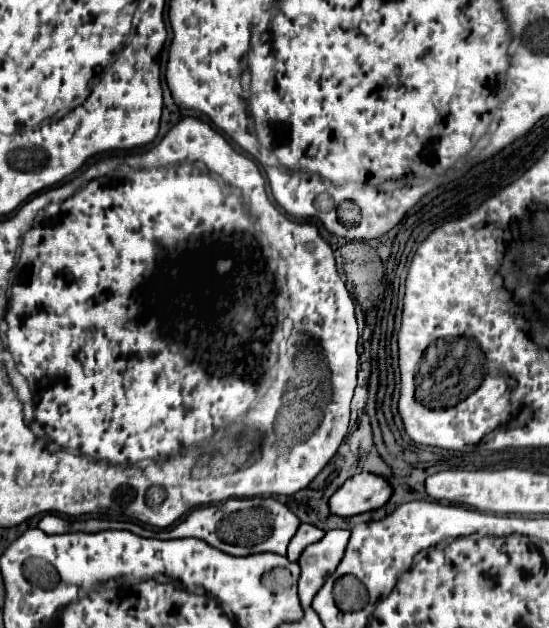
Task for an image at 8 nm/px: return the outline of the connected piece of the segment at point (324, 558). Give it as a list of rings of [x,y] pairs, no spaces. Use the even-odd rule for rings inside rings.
[[[334,529],[334,531],[326,531],[326,535],[308,545],[300,559],[300,581],[298,581],[298,597],[302,607],[308,607],[312,603],[312,597],[316,595],[316,591],[324,585],[324,579],[336,569],[336,565],[340,563],[346,543],[350,539],[350,531],[344,529]]]

